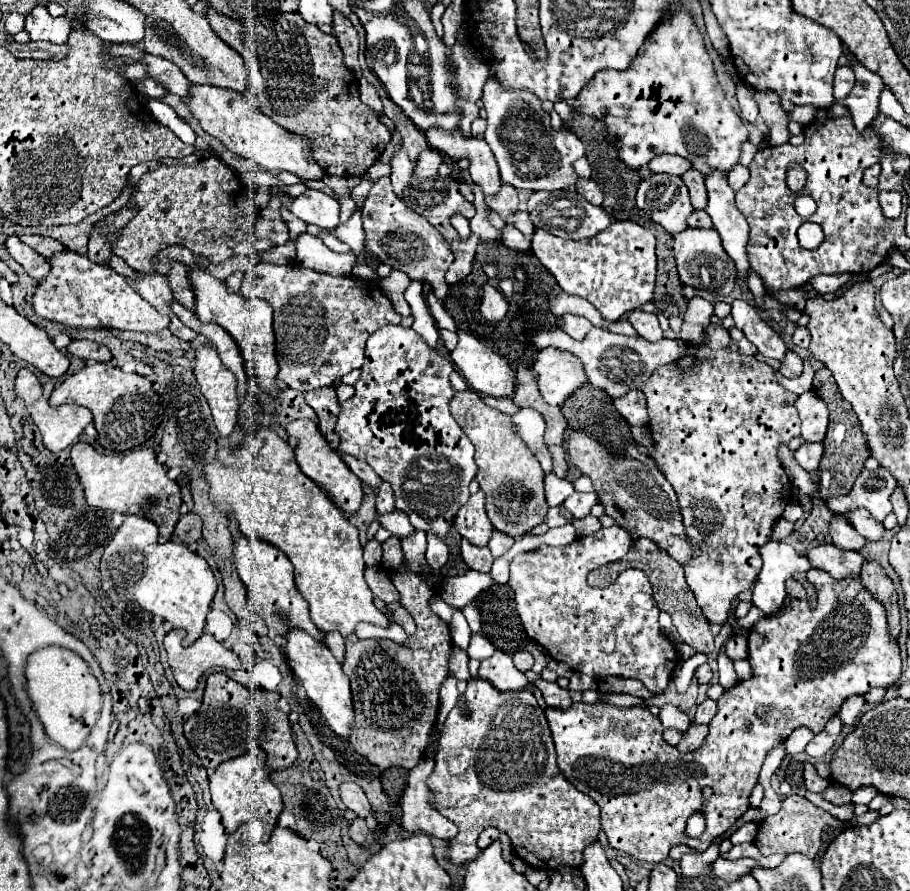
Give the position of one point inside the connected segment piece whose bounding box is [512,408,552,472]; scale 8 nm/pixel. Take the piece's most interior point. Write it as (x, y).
(531, 426)

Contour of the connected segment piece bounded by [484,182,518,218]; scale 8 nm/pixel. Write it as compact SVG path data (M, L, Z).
M502 182L502 188L500 188L498 194L484 196L484 200L486 200L488 208L496 210L502 218L506 218L506 216L510 216L510 214L514 214L518 210L518 194L516 194L516 190L512 186L508 186L504 182Z

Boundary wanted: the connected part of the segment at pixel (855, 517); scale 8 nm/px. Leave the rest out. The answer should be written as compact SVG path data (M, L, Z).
M856 508L856 510L848 510L844 514L840 514L842 518L848 518L848 524L852 524L858 534L862 534L866 540L880 540L884 534L884 526L880 522L876 522L868 510L864 508Z

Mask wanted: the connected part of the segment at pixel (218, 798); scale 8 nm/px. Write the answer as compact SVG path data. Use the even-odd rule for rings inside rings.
M252 748L248 754L220 764L210 776L212 804L222 814L222 824L226 832L230 834L236 832L236 828L250 818L260 818L270 828L276 826L278 816L282 812L282 798L278 788L270 782L268 768L264 762L266 762L264 750Z

